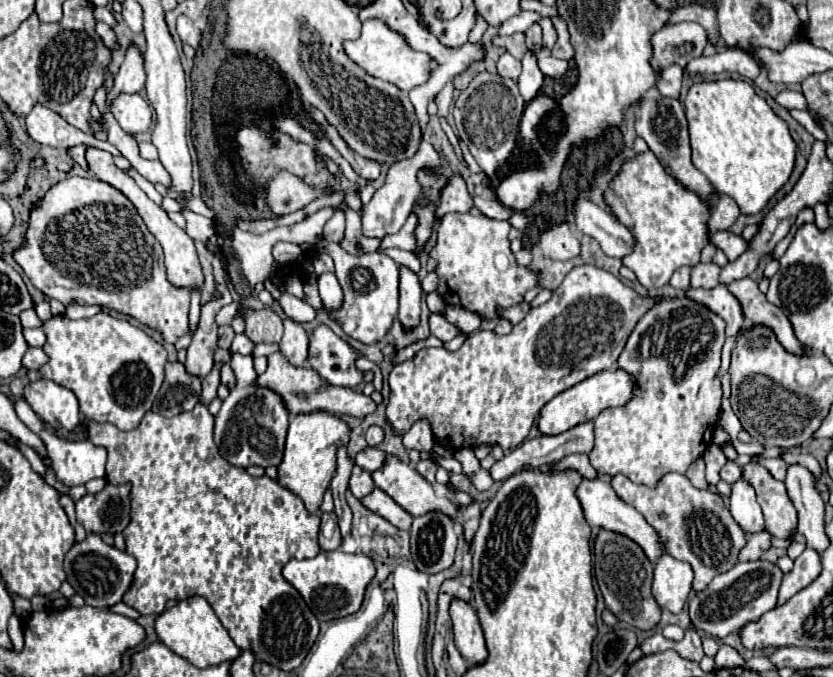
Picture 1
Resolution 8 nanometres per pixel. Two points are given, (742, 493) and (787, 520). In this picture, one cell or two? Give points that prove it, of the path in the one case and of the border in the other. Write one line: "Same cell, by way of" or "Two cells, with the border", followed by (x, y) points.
Two cells, with the border (741, 478), (744, 478), (746, 482), (750, 484), (750, 486), (755, 490), (756, 500), (759, 502), (759, 505), (761, 506), (767, 531)

